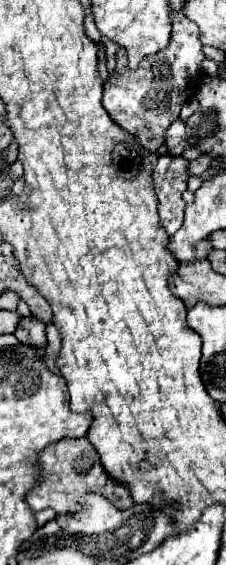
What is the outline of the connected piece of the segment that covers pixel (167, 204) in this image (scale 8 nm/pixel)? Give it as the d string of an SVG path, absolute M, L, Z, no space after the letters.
M164 155L152 169L152 185L158 197L158 211L162 227L168 235L174 235L182 225L182 213L186 203L182 201L182 193L186 191L186 173L188 161L182 157Z

